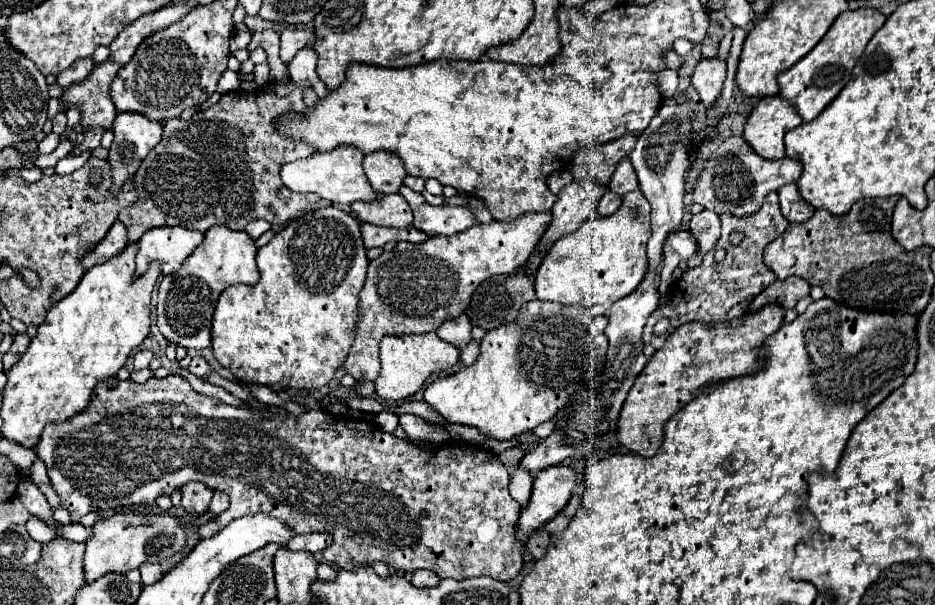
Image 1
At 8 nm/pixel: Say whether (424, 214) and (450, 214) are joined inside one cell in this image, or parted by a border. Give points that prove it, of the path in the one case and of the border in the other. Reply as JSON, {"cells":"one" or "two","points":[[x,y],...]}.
{"cells":"one","points":[[437,214]]}

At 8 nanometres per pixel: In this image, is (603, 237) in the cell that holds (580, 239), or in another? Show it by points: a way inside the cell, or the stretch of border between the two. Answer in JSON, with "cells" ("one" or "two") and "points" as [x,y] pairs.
{"cells":"one","points":[[592,224]]}

